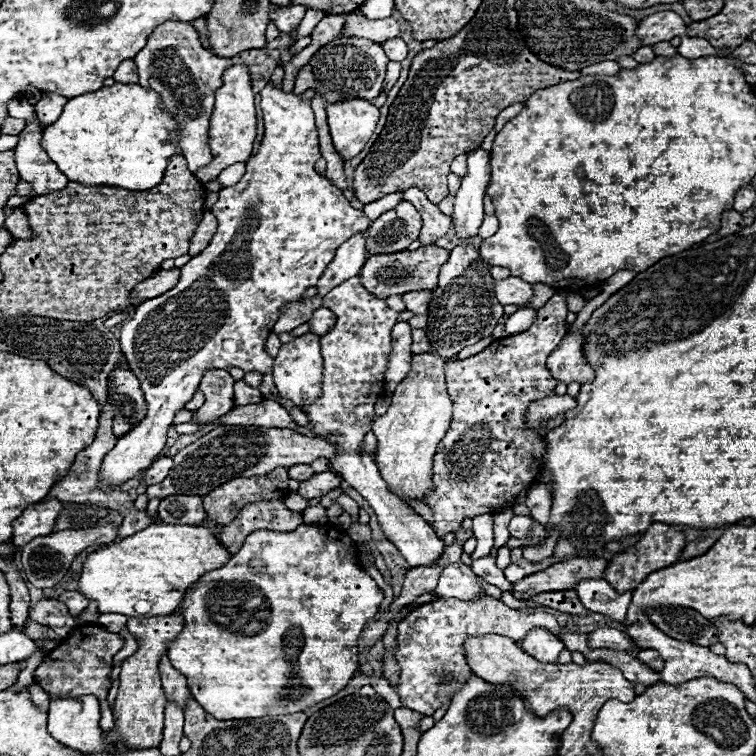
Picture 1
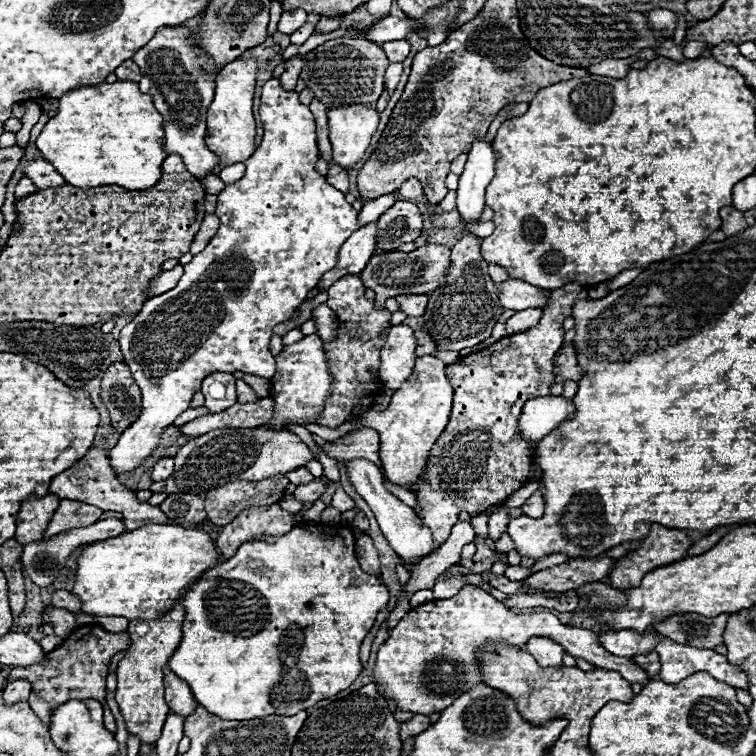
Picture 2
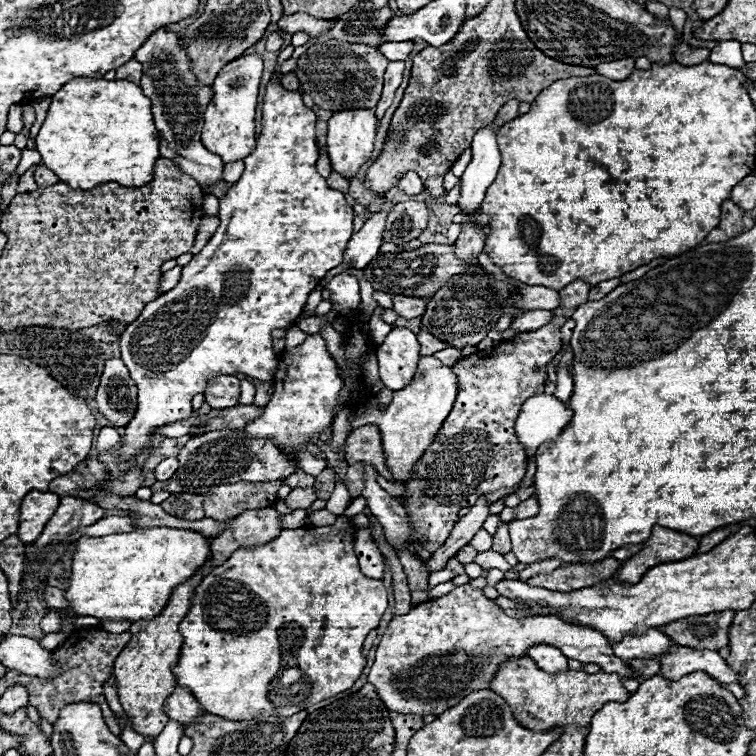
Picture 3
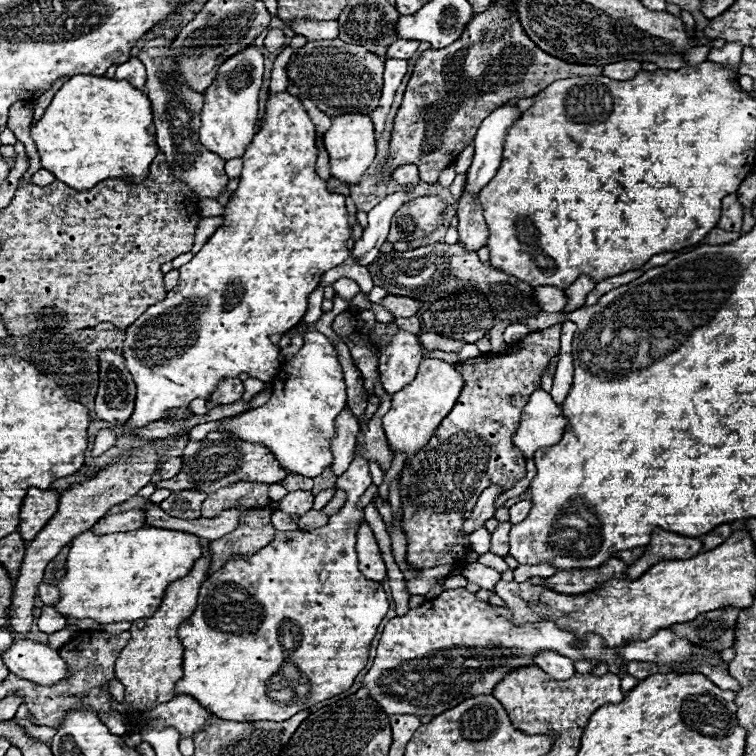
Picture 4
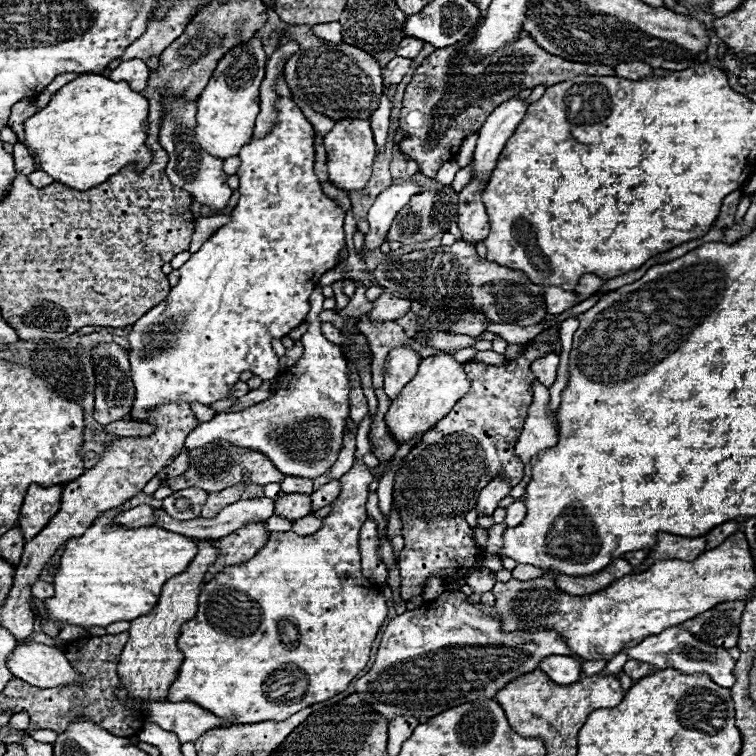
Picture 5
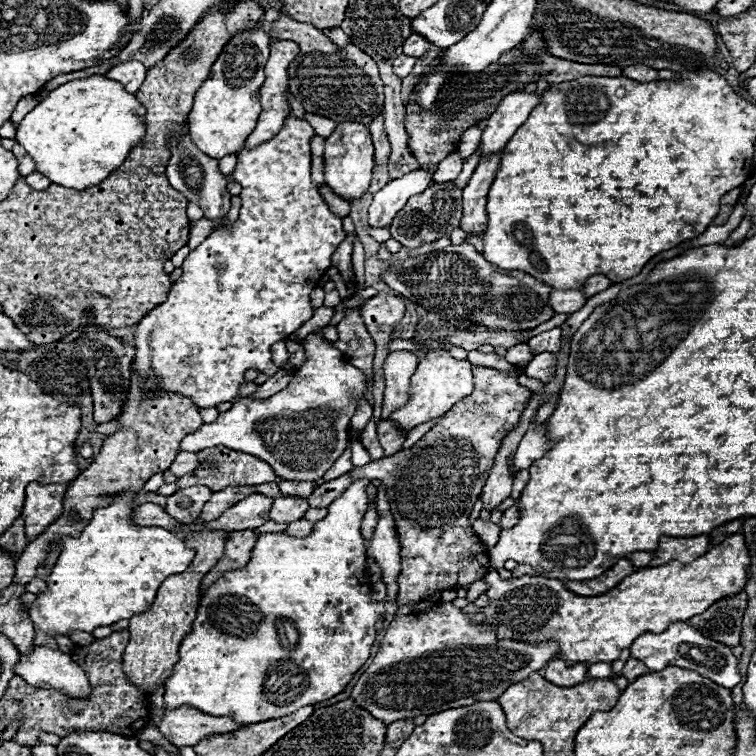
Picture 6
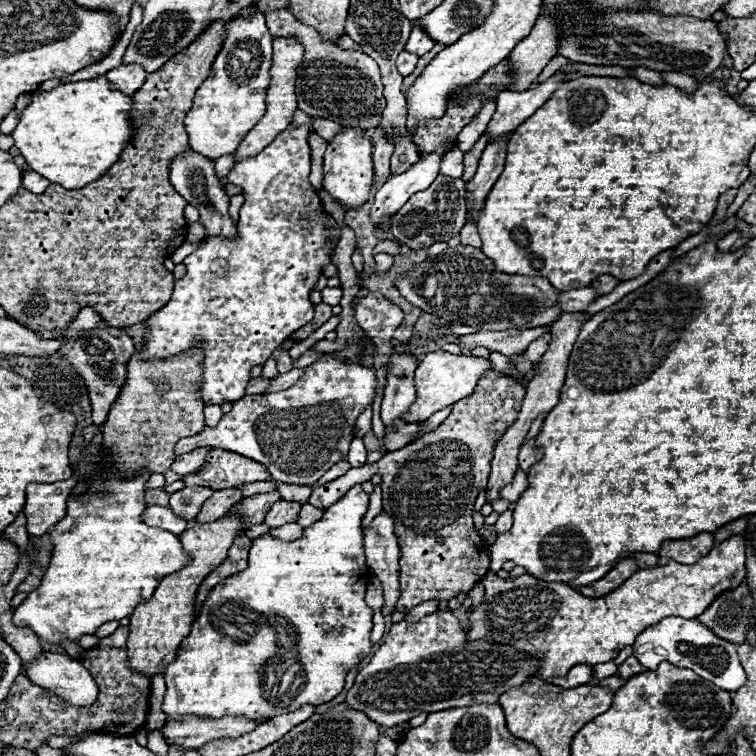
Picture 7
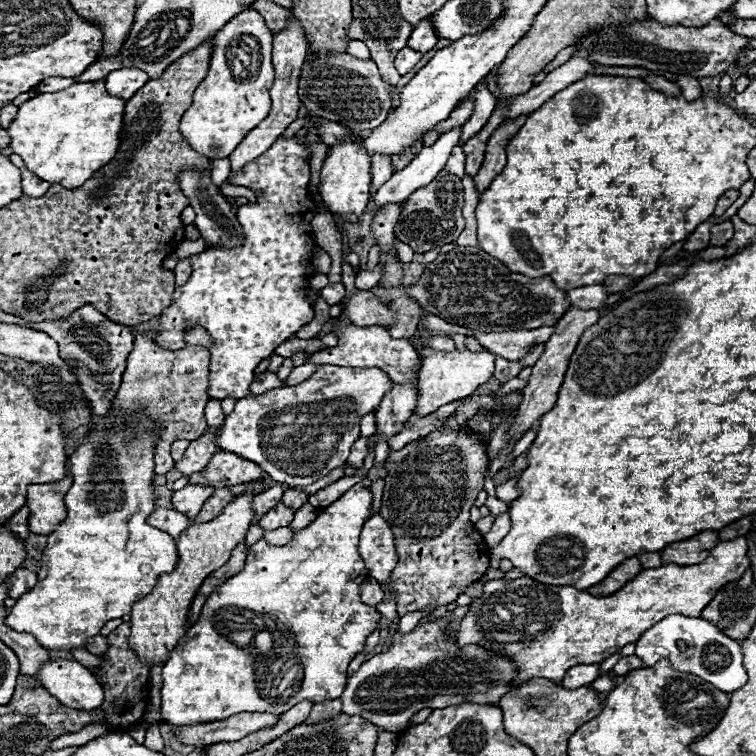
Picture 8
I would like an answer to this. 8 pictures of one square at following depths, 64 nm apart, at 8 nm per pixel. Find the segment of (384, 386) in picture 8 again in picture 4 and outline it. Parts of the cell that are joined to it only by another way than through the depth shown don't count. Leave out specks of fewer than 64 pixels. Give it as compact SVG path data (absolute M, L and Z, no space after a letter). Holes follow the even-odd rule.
M318 286L312 294L310 294L310 298L308 298L308 312L304 314L304 324L314 324L314 322L318 322L318 318L324 314L322 312L322 300L324 300L324 296L322 296L322 288ZM308 328L308 332L304 332L304 346L302 350L294 356L294 360L286 362L276 380L274 380L274 390L272 396L266 404L258 406L258 408L250 408L244 414L238 416L230 416L230 418L220 418L220 420L212 420L212 422L204 422L198 424L190 430L188 434L188 442L198 442L198 440L206 440L206 436L210 432L226 432L242 442L252 442L252 444L262 444L264 448L268 448L274 458L282 464L282 468L286 472L298 472L300 476L310 476L316 478L320 476L330 464L332 464L332 438L336 436L336 416L346 408L346 384L344 384L344 376L342 376L342 366L338 362L338 350L332 346L332 342L320 334L314 328Z

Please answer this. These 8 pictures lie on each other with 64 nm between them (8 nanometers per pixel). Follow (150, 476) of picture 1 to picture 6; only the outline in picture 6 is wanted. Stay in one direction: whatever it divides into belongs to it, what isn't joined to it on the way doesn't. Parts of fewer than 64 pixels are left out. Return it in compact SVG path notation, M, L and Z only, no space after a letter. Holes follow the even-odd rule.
M180 452L180 454L174 458L174 462L172 462L172 466L170 466L170 472L172 472L174 476L184 476L184 474L192 472L196 466L198 466L198 456L196 456L194 452Z

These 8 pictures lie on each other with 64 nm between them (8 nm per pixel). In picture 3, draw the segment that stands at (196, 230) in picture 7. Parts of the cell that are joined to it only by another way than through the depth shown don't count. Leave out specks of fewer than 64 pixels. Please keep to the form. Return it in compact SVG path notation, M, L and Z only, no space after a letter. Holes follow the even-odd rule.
M204 216L204 218L202 218L200 230L198 230L198 234L196 234L196 242L194 242L194 246L192 246L192 254L198 254L198 252L206 246L206 242L208 242L208 240L212 238L212 234L216 232L218 224L220 224L218 216Z

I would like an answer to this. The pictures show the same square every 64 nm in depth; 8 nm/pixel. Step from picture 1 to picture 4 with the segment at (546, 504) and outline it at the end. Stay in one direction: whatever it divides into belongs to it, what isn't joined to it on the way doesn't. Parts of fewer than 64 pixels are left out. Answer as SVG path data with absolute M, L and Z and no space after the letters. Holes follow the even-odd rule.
M522 500L522 502L516 502L514 506L510 506L510 524L520 524L520 520L524 520L530 512L532 504L530 500Z

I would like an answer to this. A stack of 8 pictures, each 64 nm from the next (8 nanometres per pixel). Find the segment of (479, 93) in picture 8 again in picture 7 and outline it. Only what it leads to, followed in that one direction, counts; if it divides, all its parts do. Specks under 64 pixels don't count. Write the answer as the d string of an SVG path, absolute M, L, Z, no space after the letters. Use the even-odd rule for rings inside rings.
M486 100L486 102L482 104L482 110L478 112L478 116L474 116L474 120L472 120L470 124L466 124L466 128L462 128L462 132L460 132L458 138L456 138L456 144L458 144L458 148L460 148L462 152L468 152L468 150L474 146L474 142L476 142L476 140L480 138L480 134L486 130L486 126L488 126L494 110L496 110L496 102L494 102L494 100Z

